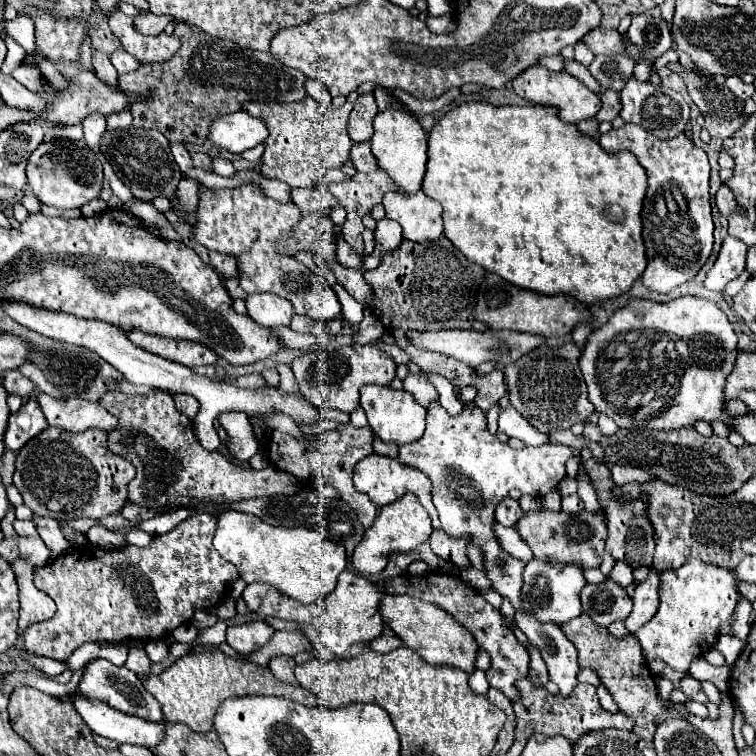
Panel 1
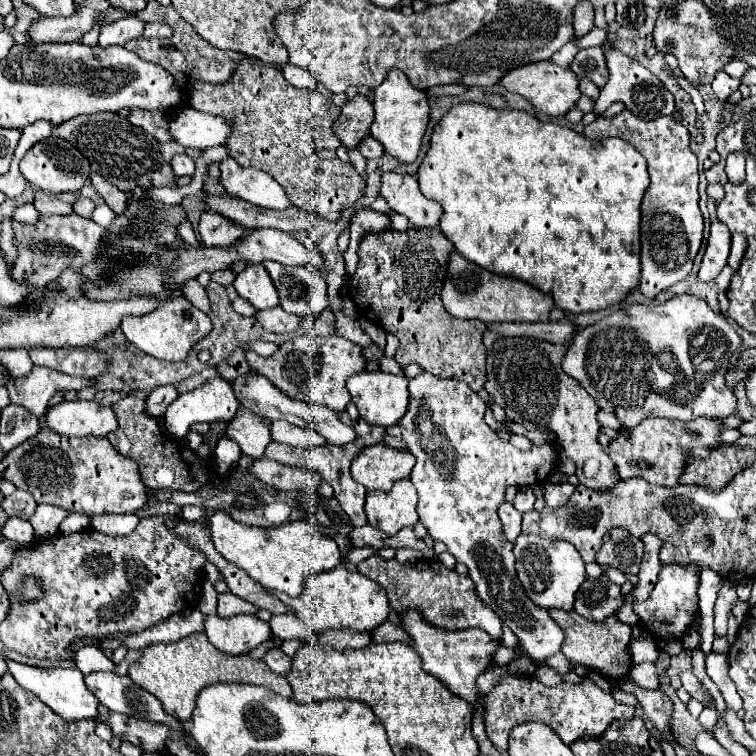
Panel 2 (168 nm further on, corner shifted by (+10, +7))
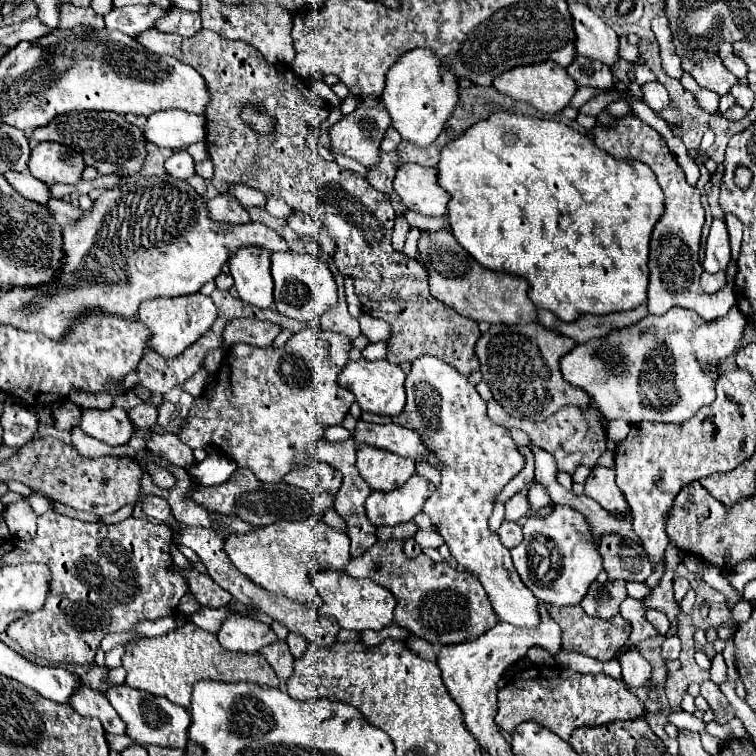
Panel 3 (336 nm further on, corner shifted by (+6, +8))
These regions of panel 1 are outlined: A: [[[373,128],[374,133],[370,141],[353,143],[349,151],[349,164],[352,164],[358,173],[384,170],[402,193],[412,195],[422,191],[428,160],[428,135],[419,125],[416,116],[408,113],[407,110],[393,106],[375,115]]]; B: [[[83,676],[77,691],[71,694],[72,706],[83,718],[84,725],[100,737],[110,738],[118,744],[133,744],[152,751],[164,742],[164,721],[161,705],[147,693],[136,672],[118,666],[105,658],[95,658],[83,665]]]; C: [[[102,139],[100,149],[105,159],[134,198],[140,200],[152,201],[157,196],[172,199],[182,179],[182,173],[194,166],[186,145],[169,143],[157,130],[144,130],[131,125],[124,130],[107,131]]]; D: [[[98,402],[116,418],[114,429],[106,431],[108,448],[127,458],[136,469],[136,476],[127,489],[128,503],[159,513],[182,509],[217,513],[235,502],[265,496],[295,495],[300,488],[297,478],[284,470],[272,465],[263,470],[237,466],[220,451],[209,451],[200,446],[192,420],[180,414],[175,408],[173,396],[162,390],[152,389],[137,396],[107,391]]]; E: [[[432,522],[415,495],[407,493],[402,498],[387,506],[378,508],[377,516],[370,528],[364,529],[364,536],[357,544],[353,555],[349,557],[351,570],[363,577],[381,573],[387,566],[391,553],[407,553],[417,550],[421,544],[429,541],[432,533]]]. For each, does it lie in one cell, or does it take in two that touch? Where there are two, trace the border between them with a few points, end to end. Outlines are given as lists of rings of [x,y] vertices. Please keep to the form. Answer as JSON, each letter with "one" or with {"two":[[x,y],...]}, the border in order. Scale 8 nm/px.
{"A":{"two":[[370,141],[370,151],[378,168]]},"B":{"two":[[76,692],[87,698],[105,702],[127,714],[143,717],[148,721],[162,721]]},"C":{"two":[[170,143],[173,161],[181,173]]},"D":"one","E":"one"}

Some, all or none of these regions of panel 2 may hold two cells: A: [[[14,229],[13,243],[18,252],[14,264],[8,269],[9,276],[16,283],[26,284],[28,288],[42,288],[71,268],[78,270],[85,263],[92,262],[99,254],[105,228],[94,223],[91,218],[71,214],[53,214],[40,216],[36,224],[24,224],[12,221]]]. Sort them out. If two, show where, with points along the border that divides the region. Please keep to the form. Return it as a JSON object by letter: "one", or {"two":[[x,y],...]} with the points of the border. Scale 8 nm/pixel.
{"A":"one"}

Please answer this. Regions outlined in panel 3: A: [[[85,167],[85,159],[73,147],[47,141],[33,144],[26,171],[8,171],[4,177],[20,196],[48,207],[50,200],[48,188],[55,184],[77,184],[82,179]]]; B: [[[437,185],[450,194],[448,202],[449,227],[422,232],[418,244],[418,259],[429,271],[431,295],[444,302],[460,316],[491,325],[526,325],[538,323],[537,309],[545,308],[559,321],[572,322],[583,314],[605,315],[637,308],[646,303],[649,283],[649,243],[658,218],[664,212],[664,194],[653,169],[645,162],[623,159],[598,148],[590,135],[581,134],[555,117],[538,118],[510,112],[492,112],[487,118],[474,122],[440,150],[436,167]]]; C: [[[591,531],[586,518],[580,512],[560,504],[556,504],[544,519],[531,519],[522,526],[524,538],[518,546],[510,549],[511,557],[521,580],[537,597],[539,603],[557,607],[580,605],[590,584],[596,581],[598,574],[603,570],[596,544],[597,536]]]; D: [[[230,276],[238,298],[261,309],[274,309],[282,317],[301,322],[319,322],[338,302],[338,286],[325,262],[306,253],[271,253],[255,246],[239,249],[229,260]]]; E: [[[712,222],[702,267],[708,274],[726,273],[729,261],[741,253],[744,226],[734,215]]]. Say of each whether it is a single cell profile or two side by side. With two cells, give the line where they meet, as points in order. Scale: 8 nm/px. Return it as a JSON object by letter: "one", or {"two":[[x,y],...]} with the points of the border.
{"A":{"two":[[26,170],[37,178],[48,187]]},"B":{"two":[[449,226],[454,239],[483,266],[522,277],[529,285],[529,298],[537,308]]},"C":"one","D":{"two":[[272,253],[270,257],[270,273],[273,280],[273,307]]},"E":{"two":[[725,218],[729,247],[733,257]]}}

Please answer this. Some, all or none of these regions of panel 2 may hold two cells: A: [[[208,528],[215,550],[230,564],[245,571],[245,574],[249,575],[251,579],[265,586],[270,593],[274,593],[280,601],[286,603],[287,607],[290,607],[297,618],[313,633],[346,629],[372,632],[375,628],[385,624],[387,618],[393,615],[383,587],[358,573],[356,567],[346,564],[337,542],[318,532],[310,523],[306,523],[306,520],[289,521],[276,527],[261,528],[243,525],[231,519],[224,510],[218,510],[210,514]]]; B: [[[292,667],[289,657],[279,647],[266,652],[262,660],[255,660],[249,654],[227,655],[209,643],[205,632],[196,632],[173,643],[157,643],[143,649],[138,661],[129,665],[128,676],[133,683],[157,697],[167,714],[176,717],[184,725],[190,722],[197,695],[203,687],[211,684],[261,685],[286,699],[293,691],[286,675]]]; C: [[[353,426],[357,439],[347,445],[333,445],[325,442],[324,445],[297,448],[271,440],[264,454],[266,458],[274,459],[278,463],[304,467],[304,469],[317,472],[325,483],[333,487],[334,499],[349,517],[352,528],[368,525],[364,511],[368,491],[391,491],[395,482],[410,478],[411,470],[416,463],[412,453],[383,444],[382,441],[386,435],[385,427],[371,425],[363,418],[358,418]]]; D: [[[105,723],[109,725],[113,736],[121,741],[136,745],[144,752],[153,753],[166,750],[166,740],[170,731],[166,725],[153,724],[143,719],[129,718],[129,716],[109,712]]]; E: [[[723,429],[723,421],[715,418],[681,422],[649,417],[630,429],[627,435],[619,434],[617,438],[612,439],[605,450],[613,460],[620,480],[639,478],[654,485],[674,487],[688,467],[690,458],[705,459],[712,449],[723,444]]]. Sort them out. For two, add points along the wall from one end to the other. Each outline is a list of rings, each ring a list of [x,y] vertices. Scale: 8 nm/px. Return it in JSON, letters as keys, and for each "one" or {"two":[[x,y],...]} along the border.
{"A":{"two":[[342,561],[332,568],[312,573],[306,579],[302,591],[296,596],[270,590]]},"B":{"two":[[262,659],[271,670],[285,676]]},"C":{"two":[[382,442],[365,446],[352,459],[349,465],[351,476],[368,490]]},"D":"one","E":"one"}

